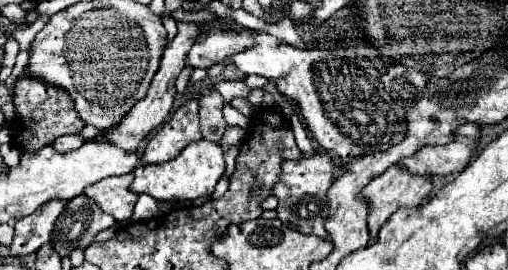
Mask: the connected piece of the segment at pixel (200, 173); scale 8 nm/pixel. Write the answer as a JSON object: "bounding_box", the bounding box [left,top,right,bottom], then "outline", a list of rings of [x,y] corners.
{"bounding_box":[131,140,225,202],"outline":[[[197,140],[189,144],[177,158],[169,160],[167,164],[151,164],[151,166],[137,166],[135,180],[131,182],[131,190],[137,194],[149,194],[155,200],[167,202],[191,202],[195,198],[211,196],[219,178],[225,172],[225,158],[219,144],[209,140]]]}

